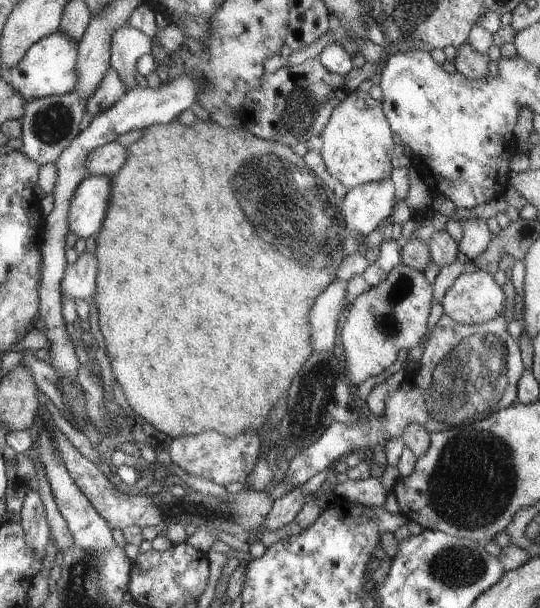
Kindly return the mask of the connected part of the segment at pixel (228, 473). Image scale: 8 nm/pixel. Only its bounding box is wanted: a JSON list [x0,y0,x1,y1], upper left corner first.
[169,431,261,486]

